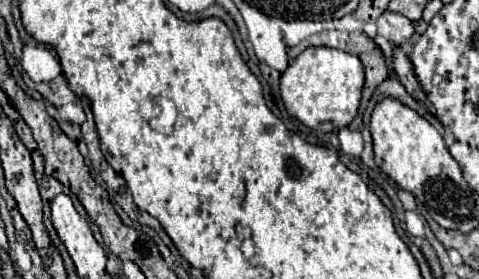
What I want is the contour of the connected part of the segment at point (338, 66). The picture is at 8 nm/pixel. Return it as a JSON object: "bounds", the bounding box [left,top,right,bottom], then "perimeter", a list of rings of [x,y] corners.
{"bounds":[281,47,365,131],"perimeter":[[[307,47],[281,73],[281,99],[289,115],[311,129],[337,131],[357,115],[365,73],[359,57],[329,47]]]}

